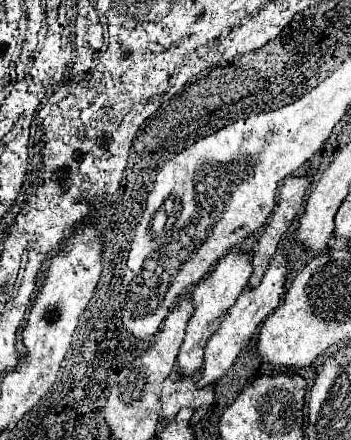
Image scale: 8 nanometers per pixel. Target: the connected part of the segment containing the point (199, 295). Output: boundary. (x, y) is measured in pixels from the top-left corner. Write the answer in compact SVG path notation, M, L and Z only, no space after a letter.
M243 251L237 253L229 253L225 255L225 259L221 259L221 263L217 263L215 271L203 279L191 293L191 301L195 305L195 311L187 323L187 331L185 331L185 341L181 345L179 357L177 357L177 367L181 369L181 375L193 375L201 369L203 363L203 347L209 339L209 335L213 335L213 327L217 327L217 323L221 321L221 315L237 301L239 293L243 291L243 287L247 285L247 279L251 275L251 257Z

